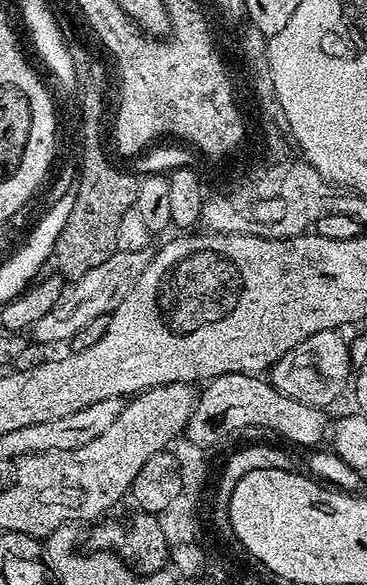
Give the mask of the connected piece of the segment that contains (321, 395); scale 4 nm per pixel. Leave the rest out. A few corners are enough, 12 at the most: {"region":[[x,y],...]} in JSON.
{"region":[[303,339],[271,380],[299,403],[329,407],[351,385],[349,341]]}

